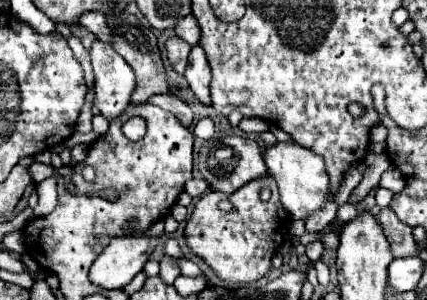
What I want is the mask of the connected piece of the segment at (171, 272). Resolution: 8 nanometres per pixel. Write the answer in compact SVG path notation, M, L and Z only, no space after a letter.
M164 256L164 260L160 260L160 280L172 284L178 276L180 276L180 268L168 256Z

